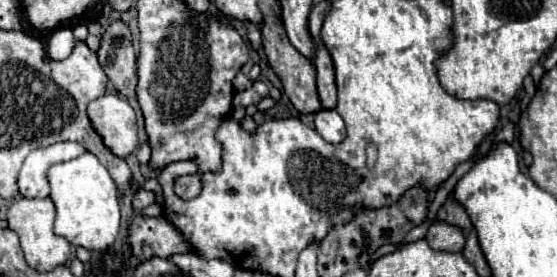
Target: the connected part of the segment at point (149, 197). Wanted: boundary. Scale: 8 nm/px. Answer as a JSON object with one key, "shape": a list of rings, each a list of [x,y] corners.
{"shape":[[[139,186],[139,188],[135,190],[135,194],[133,194],[133,214],[137,214],[137,212],[139,212],[141,208],[145,208],[145,206],[151,206],[155,200],[157,200],[155,192],[145,190],[143,186]]]}

